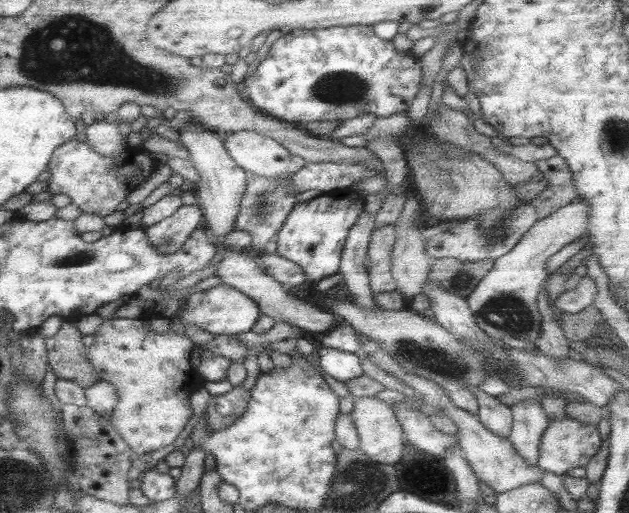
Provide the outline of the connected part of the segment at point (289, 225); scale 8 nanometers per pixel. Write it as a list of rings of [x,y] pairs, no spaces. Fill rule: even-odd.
[[[351,189],[340,198],[320,194],[309,201],[296,203],[278,230],[276,253],[300,266],[308,281],[321,281],[339,273],[342,250],[350,229],[364,211],[364,205],[365,197]]]

